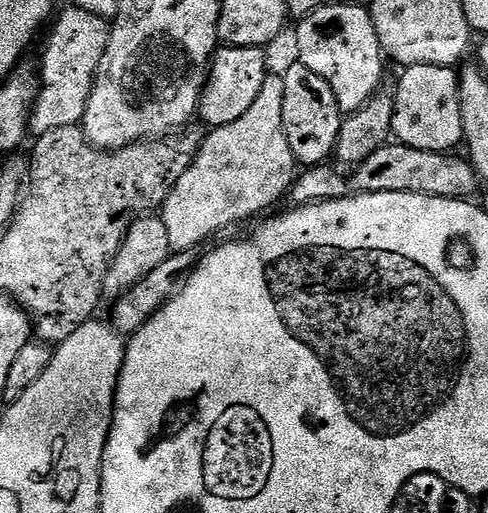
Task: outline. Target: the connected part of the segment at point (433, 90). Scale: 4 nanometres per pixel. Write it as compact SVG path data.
M411 65L401 70L402 78L392 89L394 114L392 133L397 144L416 147L416 151L436 151L450 153L463 144L462 124L460 123L460 99L458 98L458 73L448 65Z

